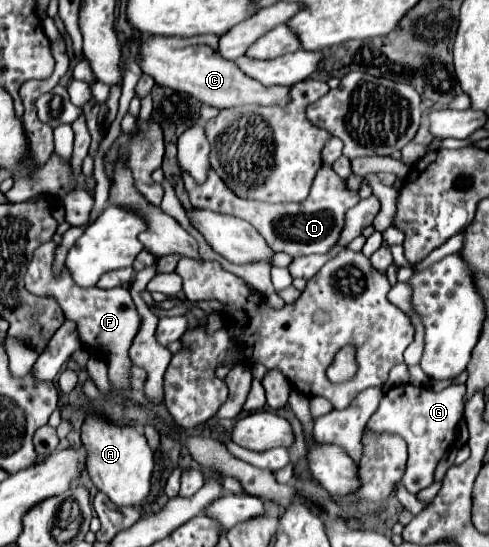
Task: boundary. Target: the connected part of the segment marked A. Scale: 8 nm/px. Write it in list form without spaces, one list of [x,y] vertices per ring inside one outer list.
[[[87,416],[81,432],[81,442],[89,450],[87,456],[87,472],[93,484],[111,498],[117,506],[137,506],[145,504],[145,496],[151,494],[151,480],[155,470],[155,452],[149,448],[147,438],[135,430],[125,426],[113,426],[97,416]]]

